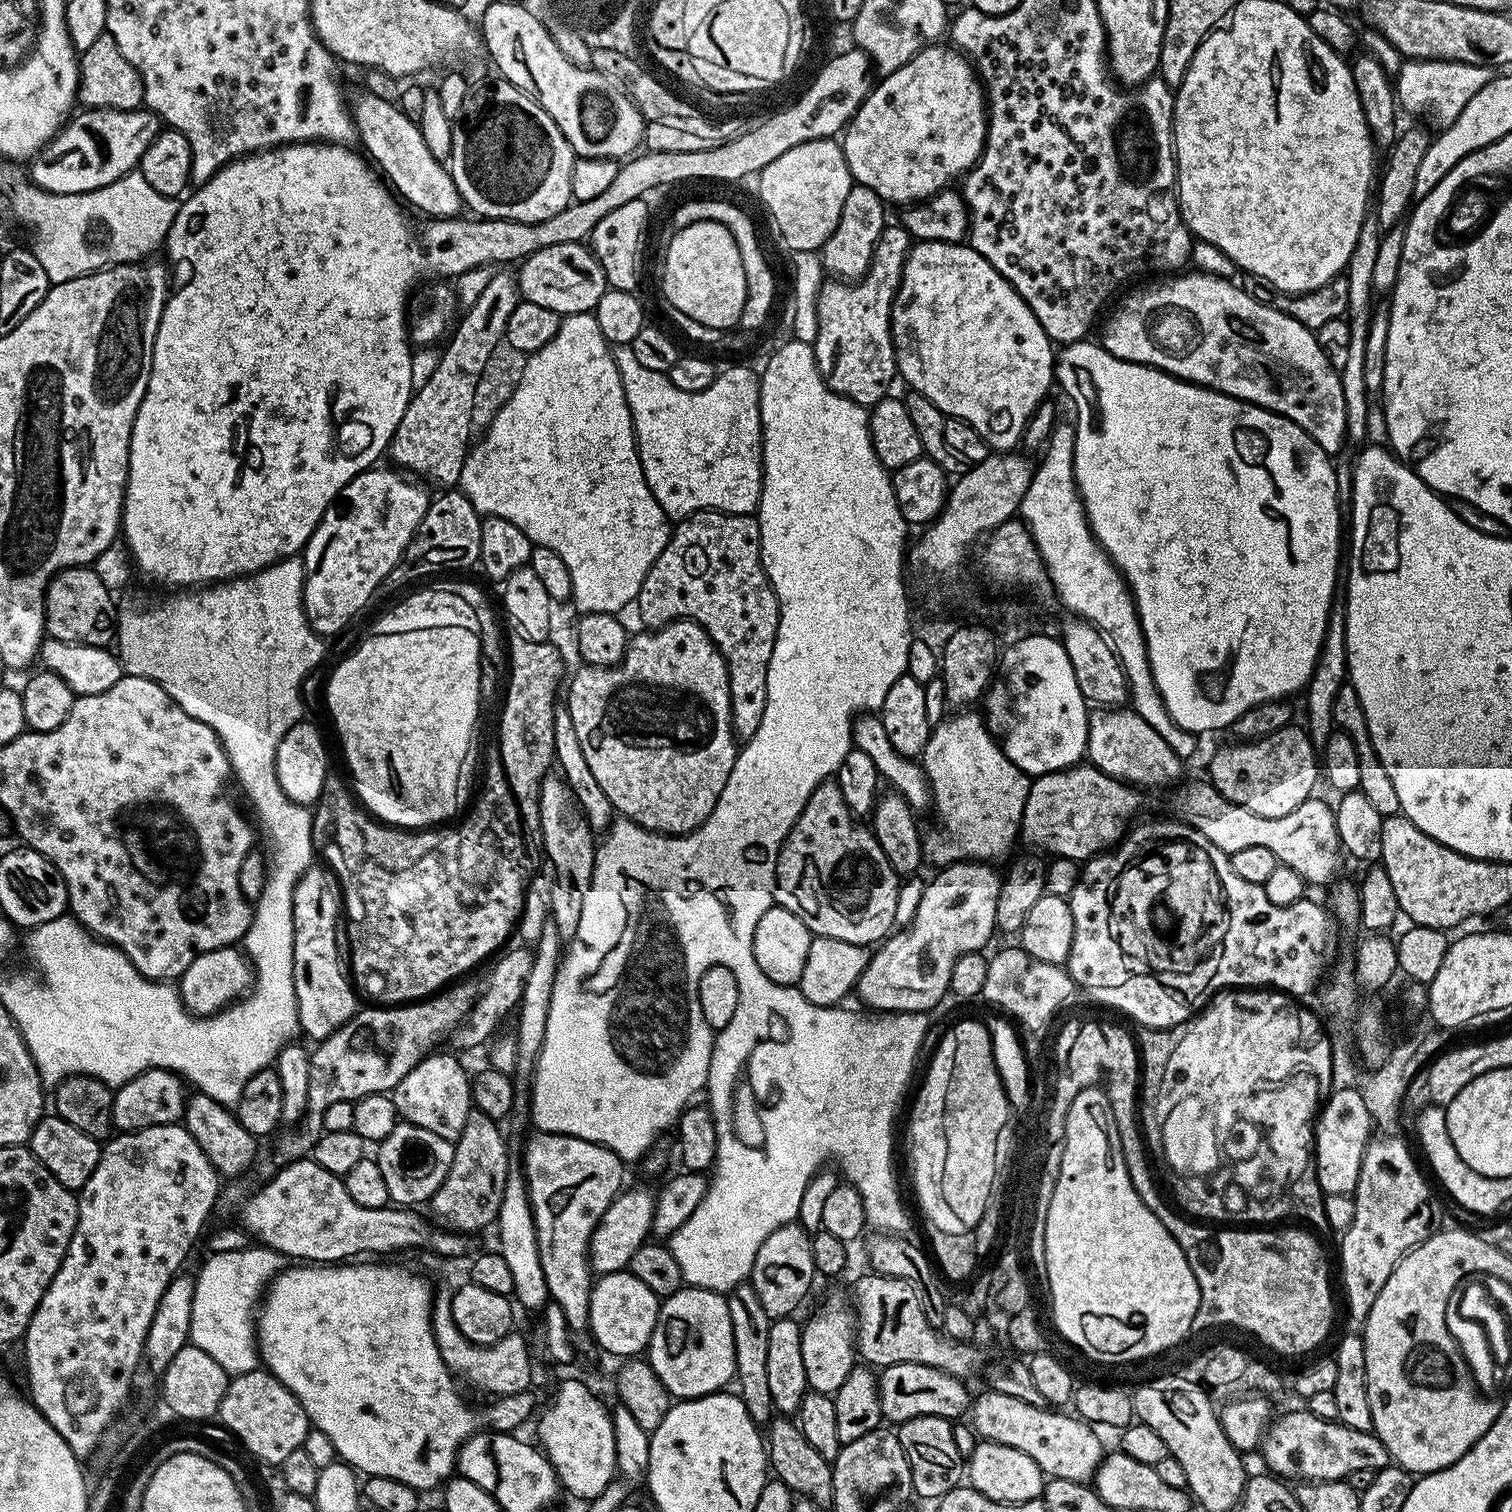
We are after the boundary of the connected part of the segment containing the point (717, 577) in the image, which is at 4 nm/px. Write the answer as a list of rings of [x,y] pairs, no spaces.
[[[694,512],[690,516],[685,516],[679,521],[680,524],[671,529],[668,544],[660,553],[658,558],[650,567],[648,573],[644,576],[644,581],[640,587],[640,593],[636,595],[634,601],[635,607],[640,607],[640,616],[646,626],[660,626],[665,622],[671,622],[677,618],[687,618],[696,621],[703,628],[705,634],[712,640],[716,648],[724,659],[728,668],[728,678],[733,689],[740,688],[740,696],[746,703],[757,703],[758,698],[764,695],[764,683],[766,682],[766,674],[768,673],[768,663],[770,662],[770,654],[774,650],[774,642],[776,641],[776,631],[778,630],[778,622],[780,621],[780,606],[776,603],[776,594],[772,591],[772,585],[768,582],[768,575],[764,572],[764,567],[760,561],[760,521],[755,515],[734,516],[730,512]]]

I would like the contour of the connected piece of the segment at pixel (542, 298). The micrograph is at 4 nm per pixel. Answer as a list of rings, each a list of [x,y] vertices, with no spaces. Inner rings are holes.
[[[583,243],[546,246],[527,256],[519,268],[515,278],[521,297],[538,306],[546,306],[546,310],[559,312],[561,317],[573,316],[575,312],[592,312],[598,298],[602,298],[608,288],[603,266],[591,247]]]

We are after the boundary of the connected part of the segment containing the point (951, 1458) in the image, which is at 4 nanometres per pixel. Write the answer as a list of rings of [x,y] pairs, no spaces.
[[[915,1416],[899,1425],[898,1435],[906,1450],[906,1458],[912,1467],[912,1490],[917,1497],[925,1496],[929,1502],[935,1502],[950,1490],[961,1487],[966,1476],[966,1457],[958,1452],[954,1440],[953,1421],[941,1416]]]

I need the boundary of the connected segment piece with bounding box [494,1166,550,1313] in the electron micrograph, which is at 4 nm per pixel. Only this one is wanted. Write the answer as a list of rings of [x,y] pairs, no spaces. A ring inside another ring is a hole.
[[[509,1167],[506,1178],[506,1190],[502,1194],[502,1206],[496,1215],[495,1231],[500,1231],[498,1251],[514,1277],[514,1300],[530,1311],[539,1313],[544,1305],[549,1303],[546,1274],[542,1274],[542,1258],[538,1258],[538,1238],[534,1226],[532,1203],[528,1197],[528,1181],[524,1179],[523,1171],[519,1167]],[[520,1303],[520,1304],[519,1304]]]

